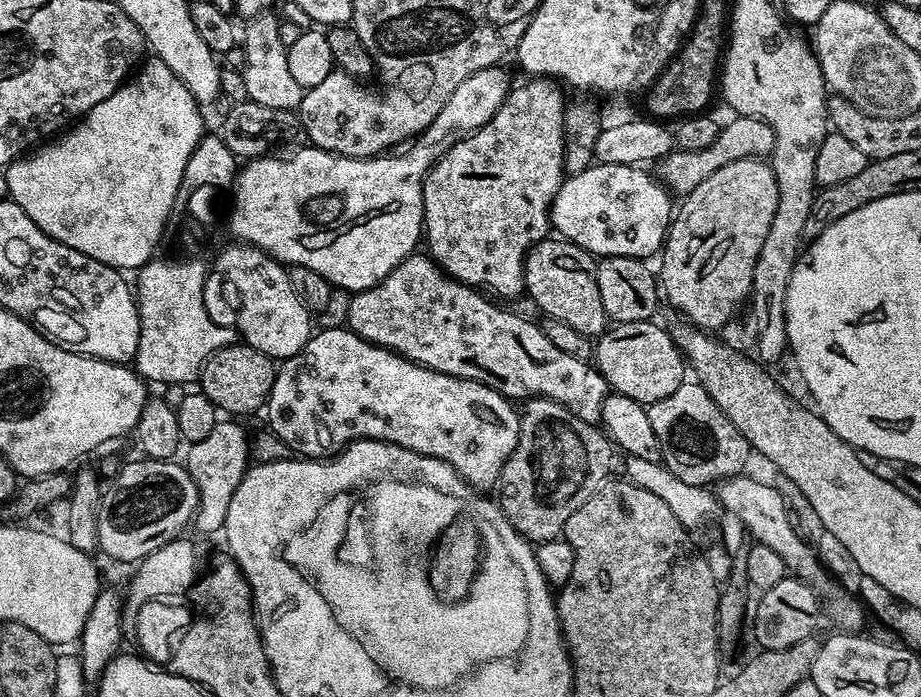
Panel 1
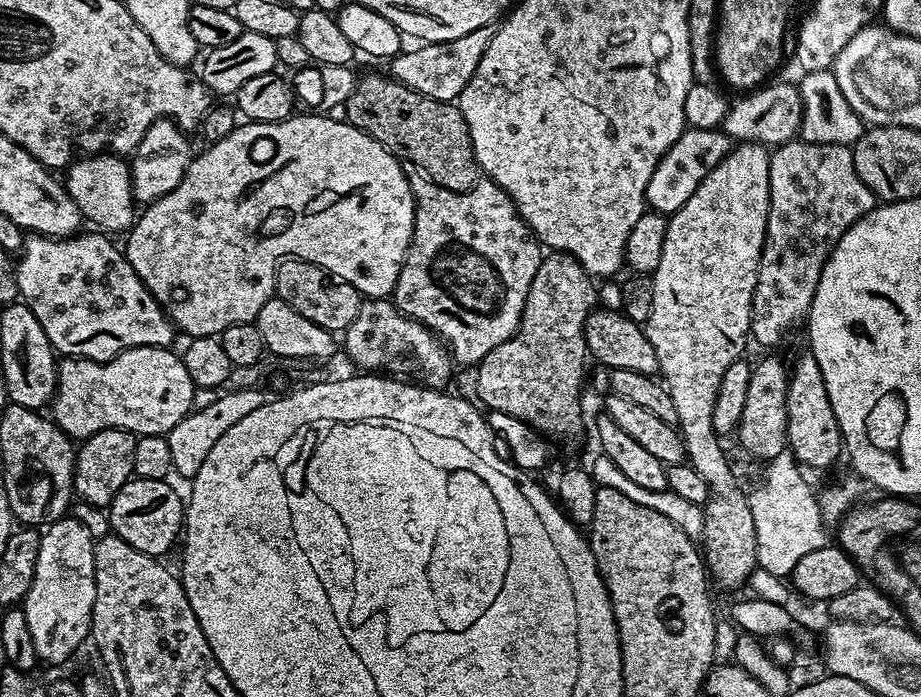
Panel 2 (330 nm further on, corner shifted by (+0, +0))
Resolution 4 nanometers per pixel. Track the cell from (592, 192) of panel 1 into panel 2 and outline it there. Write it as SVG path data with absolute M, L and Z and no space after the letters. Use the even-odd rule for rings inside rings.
M688 128L685 130L678 138L678 142L674 142L674 146L666 150L666 154L658 162L646 186L644 198L647 207L653 212L665 214L679 210L690 198L690 194L698 190L702 178L706 178L706 174L710 174L710 170L714 170L714 166L718 166L718 162L722 162L722 158L726 158L726 154L731 152L733 147L734 141L720 128Z

